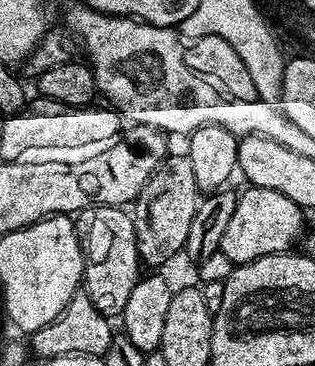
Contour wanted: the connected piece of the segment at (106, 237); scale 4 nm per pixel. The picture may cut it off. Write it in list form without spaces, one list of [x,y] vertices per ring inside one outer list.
[[[89,206],[87,210],[78,211],[76,229],[78,242],[82,245],[84,293],[102,314],[121,315],[140,277],[138,237],[134,231],[133,217],[117,206]]]

